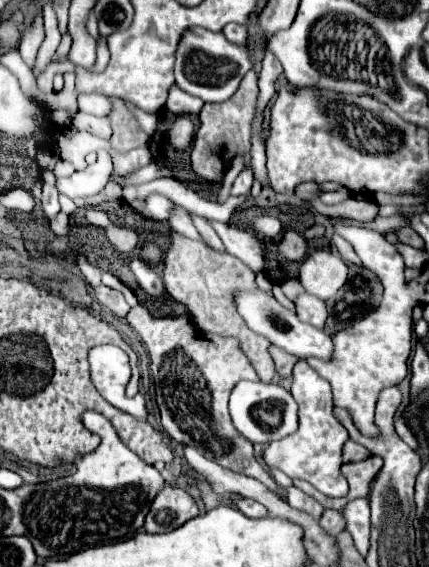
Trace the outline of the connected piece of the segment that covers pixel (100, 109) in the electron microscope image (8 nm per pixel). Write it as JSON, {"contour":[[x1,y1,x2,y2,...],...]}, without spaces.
{"contour":[[83,94,79,96,79,110,95,116,107,116,111,104,103,94]]}

